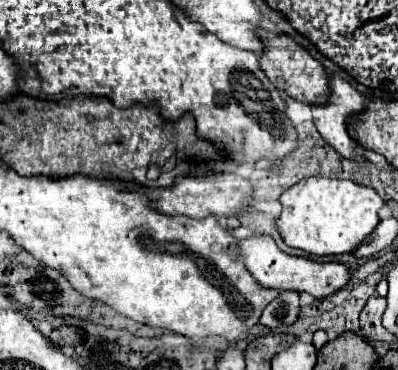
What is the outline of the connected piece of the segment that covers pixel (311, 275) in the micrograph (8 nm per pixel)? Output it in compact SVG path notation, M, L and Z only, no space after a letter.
M252 236L252 238L242 240L240 254L242 254L244 264L250 270L250 274L266 288L296 290L296 292L308 292L314 298L326 298L330 294L334 294L336 290L344 288L352 278L350 270L344 264L338 264L338 262L322 264L322 262L314 262L308 258L298 258L298 256L288 256L288 254L280 252L270 236Z

